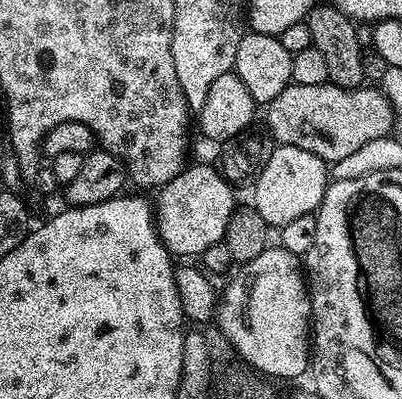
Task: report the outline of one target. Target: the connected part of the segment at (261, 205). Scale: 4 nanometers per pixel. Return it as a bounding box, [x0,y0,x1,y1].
[252,144,328,230]

